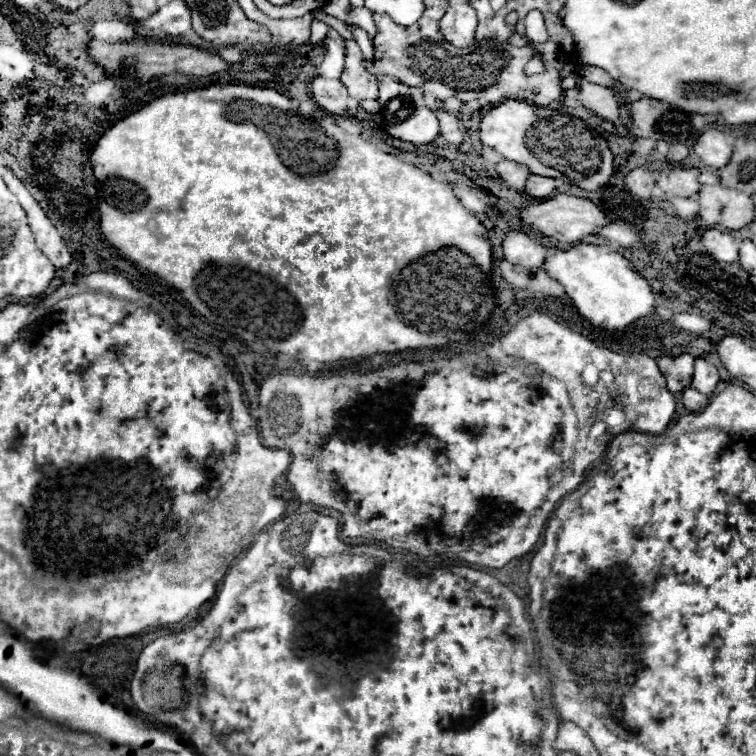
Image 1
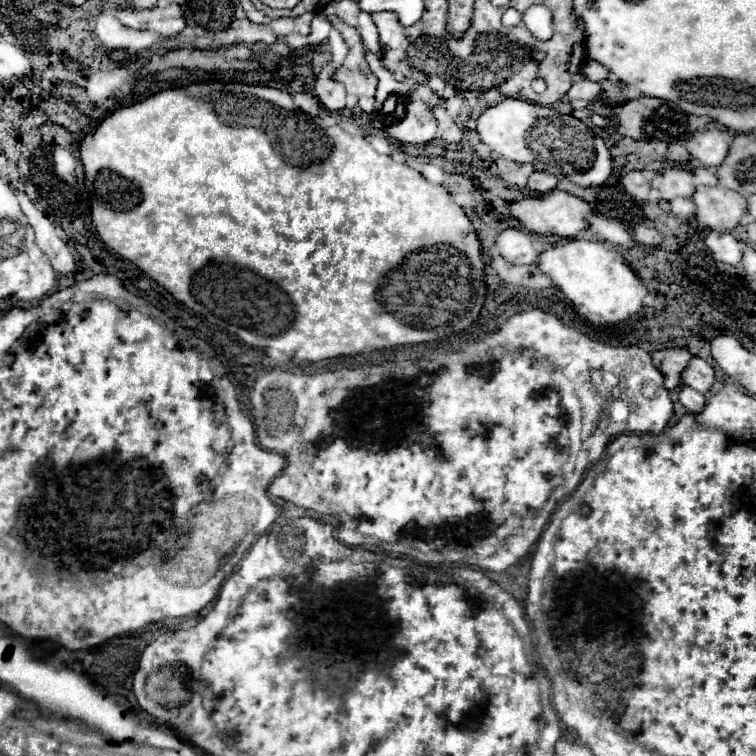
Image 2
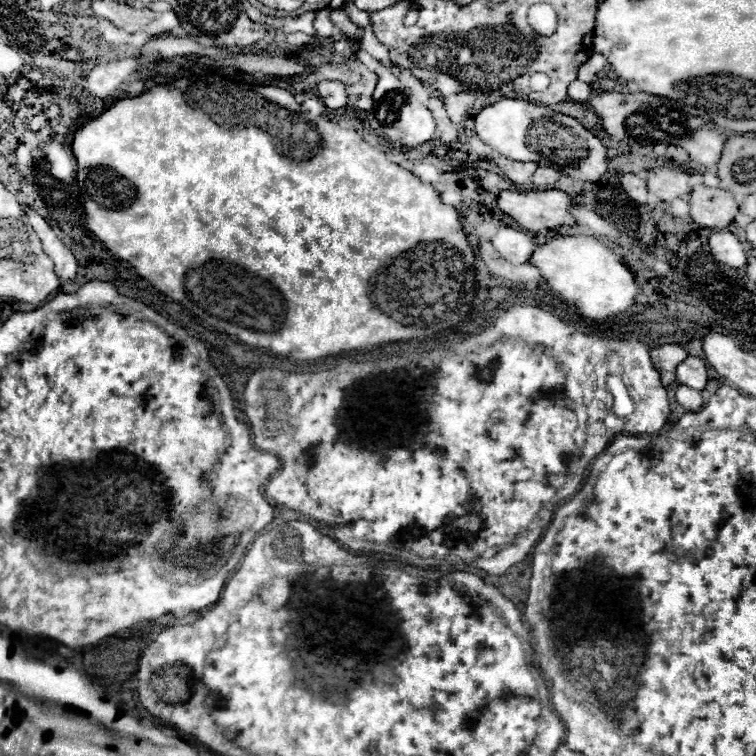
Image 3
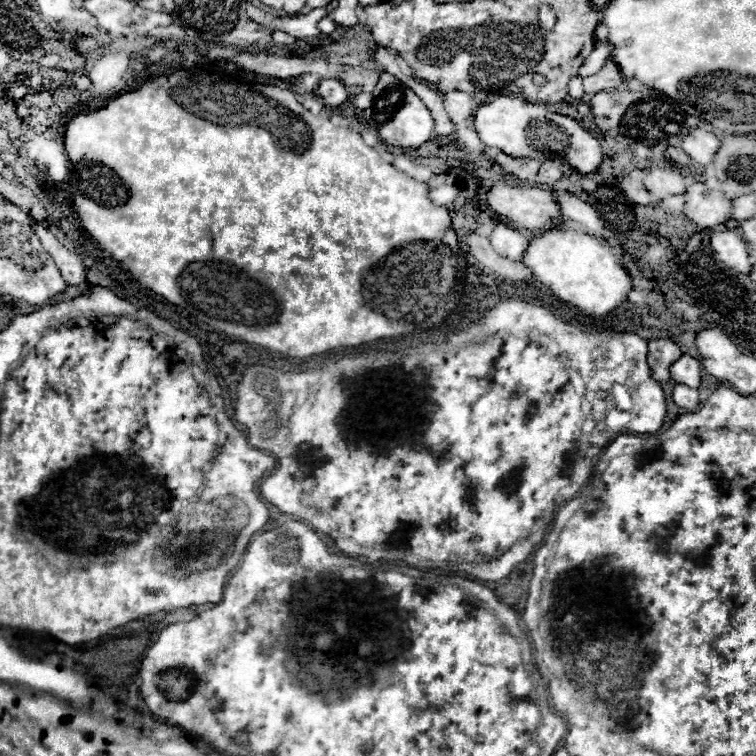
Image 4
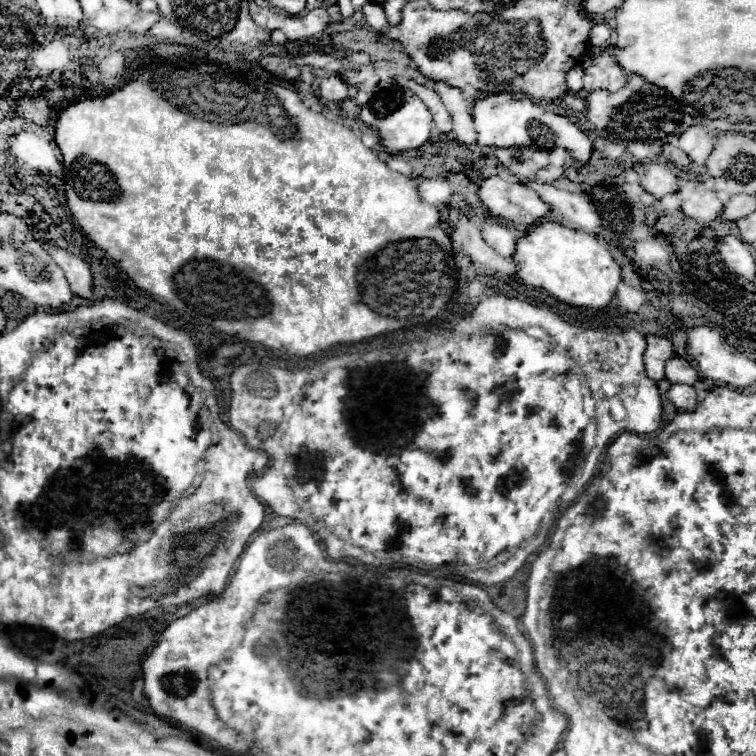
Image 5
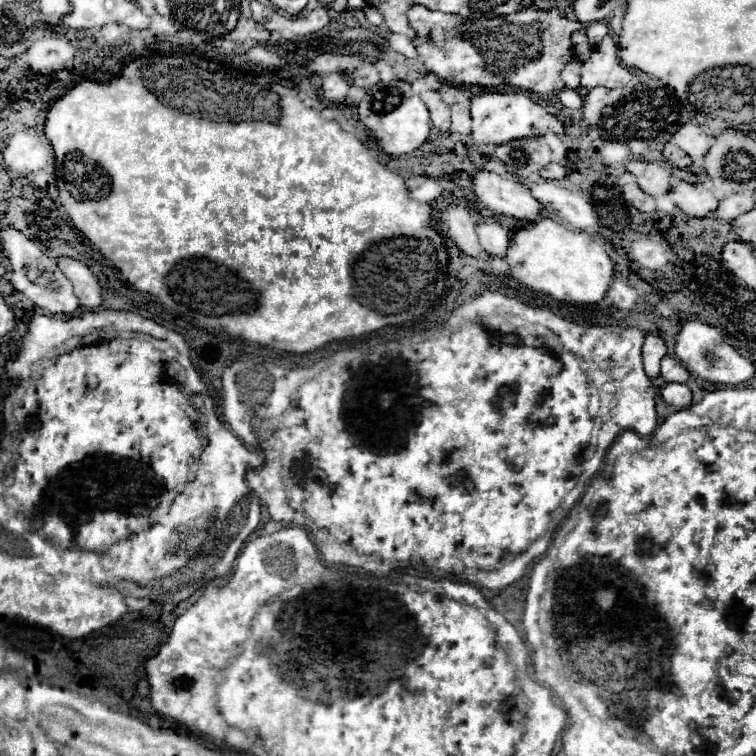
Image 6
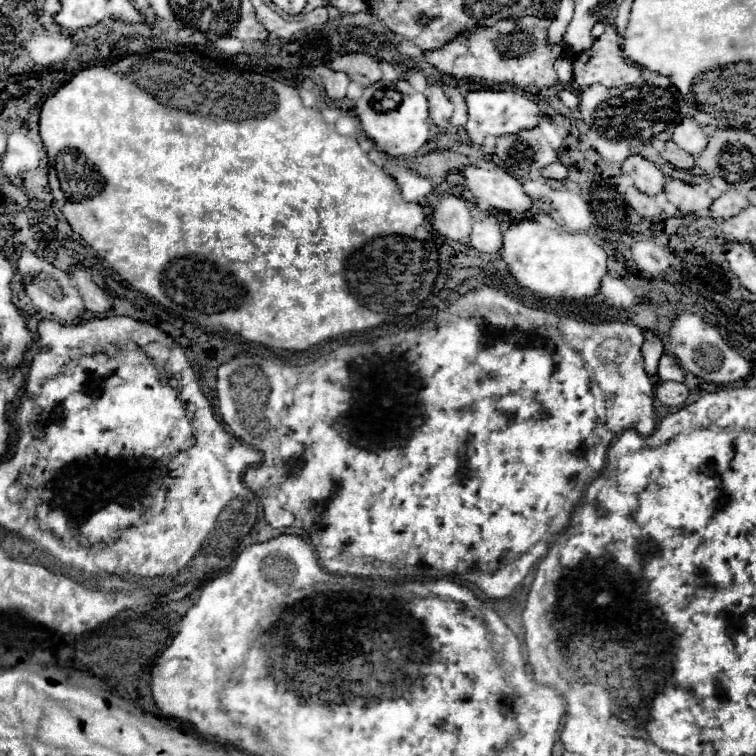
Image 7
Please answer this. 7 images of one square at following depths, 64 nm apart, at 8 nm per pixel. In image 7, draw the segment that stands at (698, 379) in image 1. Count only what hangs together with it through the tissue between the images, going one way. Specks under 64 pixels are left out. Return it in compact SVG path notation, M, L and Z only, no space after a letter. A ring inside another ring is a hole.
M664 354L662 358L660 358L660 366L658 366L658 376L664 380L664 382L684 382L684 370L682 370L682 366L678 364L678 360L676 358L672 358L672 356L668 356L668 354Z

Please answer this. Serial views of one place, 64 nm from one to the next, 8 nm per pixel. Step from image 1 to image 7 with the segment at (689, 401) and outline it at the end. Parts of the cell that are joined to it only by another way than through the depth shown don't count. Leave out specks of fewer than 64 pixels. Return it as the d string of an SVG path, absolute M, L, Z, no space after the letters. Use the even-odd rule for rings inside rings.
M664 382L662 386L656 388L656 398L664 406L682 406L688 398L690 390L682 382Z

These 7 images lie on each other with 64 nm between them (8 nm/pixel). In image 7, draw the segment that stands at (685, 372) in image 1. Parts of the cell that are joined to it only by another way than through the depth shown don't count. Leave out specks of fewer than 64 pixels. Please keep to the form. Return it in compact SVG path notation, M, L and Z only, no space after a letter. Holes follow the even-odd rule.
M644 330L644 344L642 344L642 356L644 356L644 368L646 368L646 374L648 376L654 376L658 372L658 362L660 362L660 356L664 354L664 344L662 340L652 334L650 330Z

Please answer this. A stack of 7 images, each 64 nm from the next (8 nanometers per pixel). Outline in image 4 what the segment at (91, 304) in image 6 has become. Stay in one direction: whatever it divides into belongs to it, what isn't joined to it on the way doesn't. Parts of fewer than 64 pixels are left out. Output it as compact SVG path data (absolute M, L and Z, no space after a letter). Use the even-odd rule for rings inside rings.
M32 222L32 228L36 230L44 250L54 258L62 278L68 282L68 284L80 284L84 282L86 274L84 274L84 266L80 262L80 258L76 254L72 254L66 246L62 246L54 236L52 232L48 232L40 222Z

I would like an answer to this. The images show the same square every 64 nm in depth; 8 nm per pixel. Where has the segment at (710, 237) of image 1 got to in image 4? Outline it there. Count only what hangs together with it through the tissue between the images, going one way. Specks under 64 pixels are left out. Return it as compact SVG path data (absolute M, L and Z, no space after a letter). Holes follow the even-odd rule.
M714 232L710 238L710 246L714 250L716 260L724 262L728 268L734 268L736 272L750 274L750 254L748 244L742 242L742 238L734 232Z

